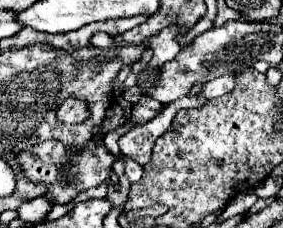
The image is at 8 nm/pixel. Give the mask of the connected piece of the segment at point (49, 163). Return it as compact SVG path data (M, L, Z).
M104 122L98 126L94 136L88 140L88 144L80 148L78 152L66 150L66 146L60 140L48 140L48 142L36 144L30 150L18 152L16 162L28 180L46 186L48 192L44 194L44 198L48 198L52 204L70 204L80 192L92 186L100 186L104 180L112 176L112 164L116 162L116 156L112 156L104 146L102 126Z

